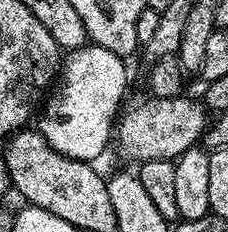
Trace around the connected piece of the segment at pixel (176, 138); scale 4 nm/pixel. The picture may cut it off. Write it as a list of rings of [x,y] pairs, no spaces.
[[[146,96],[136,102],[128,101],[122,107],[113,131],[114,141],[119,141],[119,150],[135,164],[149,160],[174,160],[180,158],[190,146],[196,145],[209,129],[209,111],[202,101],[186,96],[157,98]]]

